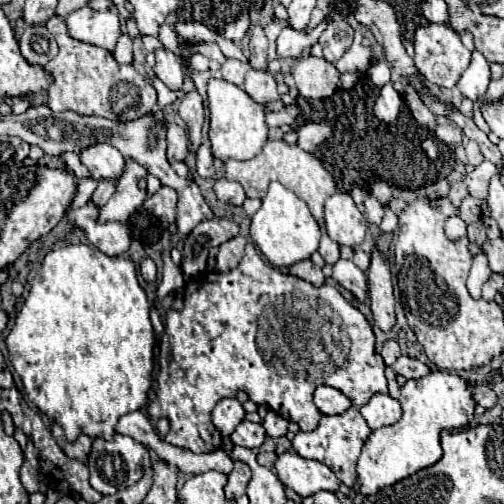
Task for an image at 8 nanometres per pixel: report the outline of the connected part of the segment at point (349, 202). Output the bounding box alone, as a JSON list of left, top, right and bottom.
[326,192,368,246]

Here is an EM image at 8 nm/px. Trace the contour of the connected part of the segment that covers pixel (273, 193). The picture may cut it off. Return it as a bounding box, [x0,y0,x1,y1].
[250,182,320,268]

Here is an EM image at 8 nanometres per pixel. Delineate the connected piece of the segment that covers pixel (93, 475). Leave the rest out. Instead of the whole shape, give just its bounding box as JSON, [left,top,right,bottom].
[88,434,150,494]

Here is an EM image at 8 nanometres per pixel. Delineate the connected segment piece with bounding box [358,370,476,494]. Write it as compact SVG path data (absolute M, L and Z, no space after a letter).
M434 370L424 378L408 380L400 388L398 399L404 414L402 418L380 430L374 430L358 458L358 492L374 494L380 488L392 486L416 470L428 468L442 458L440 432L442 430L462 430L474 420L476 400L472 398L472 384L458 374Z

